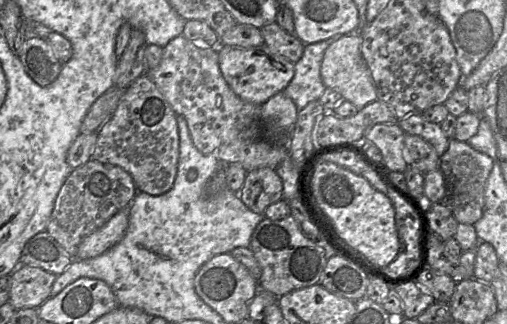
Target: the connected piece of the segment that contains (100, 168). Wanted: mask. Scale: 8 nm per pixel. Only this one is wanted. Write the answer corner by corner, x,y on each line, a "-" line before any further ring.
89,160
73,169
62,186
46,231
75,258
81,241
119,211
130,208
138,193
132,176
119,166

